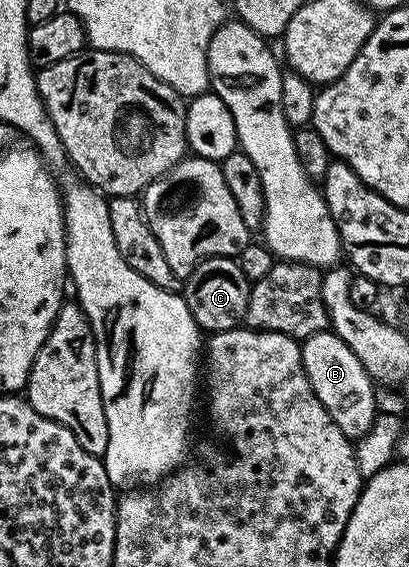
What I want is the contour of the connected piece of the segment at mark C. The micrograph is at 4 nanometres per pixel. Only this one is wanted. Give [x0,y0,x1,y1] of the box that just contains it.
[183,256,251,334]

